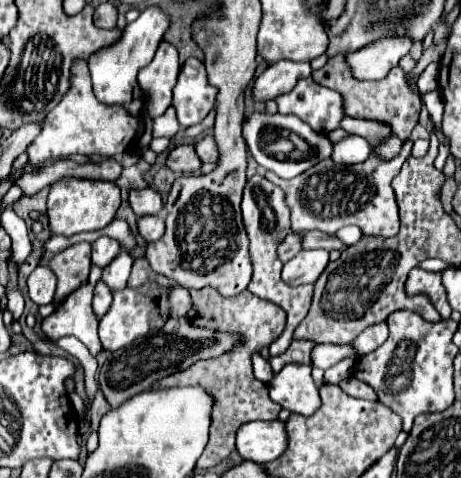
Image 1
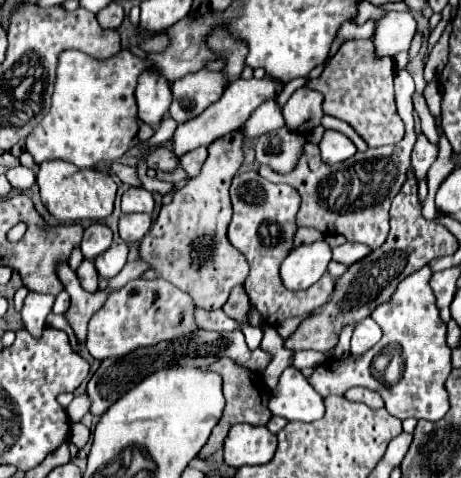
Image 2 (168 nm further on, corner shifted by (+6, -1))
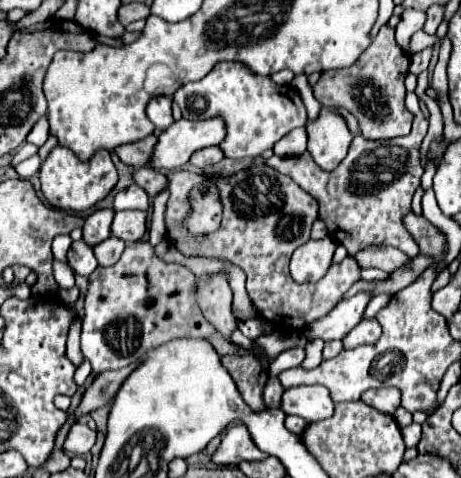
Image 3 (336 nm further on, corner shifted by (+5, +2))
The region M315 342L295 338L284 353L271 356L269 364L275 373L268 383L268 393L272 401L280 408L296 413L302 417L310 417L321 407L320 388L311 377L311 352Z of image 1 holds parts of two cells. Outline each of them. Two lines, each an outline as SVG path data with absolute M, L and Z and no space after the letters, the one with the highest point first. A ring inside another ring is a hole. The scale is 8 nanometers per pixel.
M295 338L291 345L288 346L288 349L284 350L284 353L271 356L269 359L273 372L278 372L287 364L312 365L311 352L315 348L315 345L313 341L304 341Z
M287 364L268 383L268 393L280 408L310 417L321 407L320 388L311 377L312 365Z

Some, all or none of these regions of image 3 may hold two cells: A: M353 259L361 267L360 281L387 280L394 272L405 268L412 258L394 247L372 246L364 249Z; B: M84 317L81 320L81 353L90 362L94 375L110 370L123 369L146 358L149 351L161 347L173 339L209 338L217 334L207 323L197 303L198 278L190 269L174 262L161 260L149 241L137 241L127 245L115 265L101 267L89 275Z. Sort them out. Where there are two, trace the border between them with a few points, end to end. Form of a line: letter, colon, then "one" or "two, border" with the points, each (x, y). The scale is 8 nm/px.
A: two, border (361, 268), (372, 266), (390, 275)
B: one

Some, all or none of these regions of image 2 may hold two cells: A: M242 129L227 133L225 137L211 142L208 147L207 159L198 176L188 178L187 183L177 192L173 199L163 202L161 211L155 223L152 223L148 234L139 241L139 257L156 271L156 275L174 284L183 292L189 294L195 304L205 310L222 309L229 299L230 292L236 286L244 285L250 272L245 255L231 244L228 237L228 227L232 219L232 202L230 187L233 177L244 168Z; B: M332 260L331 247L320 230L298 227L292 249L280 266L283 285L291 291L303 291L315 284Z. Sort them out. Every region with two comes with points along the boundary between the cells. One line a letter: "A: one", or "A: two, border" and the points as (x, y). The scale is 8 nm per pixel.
A: one
B: two, border (323, 239), (321, 238), (292, 248)

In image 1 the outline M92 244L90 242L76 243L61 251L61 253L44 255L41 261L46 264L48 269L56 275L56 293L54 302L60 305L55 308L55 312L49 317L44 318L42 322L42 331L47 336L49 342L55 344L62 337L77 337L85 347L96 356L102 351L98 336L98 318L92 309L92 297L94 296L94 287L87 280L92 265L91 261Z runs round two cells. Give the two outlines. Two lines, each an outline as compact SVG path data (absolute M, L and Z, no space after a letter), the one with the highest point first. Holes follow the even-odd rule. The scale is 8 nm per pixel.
M81 242L61 253L41 257L41 261L56 275L54 302L60 304L87 280L92 265L91 250L90 242Z
M86 280L63 300L55 312L42 322L42 331L55 344L62 337L77 337L96 356L102 351L98 336L98 318L92 309L94 287Z

